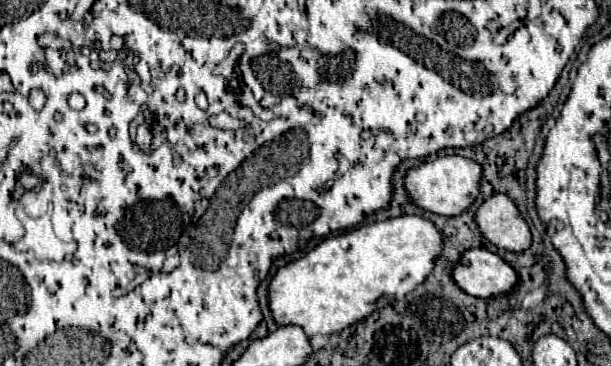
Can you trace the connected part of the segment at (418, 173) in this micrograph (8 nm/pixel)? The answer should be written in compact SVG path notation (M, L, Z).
M445 155L437 157L435 161L425 161L419 167L411 167L405 173L403 185L413 205L435 215L453 217L463 213L475 201L479 191L479 179L481 179L481 167L475 161L459 155Z

